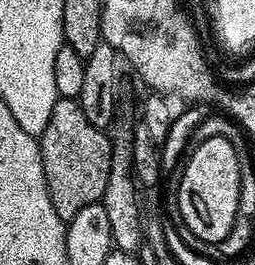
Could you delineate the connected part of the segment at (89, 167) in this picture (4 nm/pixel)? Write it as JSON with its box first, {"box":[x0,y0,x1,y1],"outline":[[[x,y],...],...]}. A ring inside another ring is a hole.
{"box":[39,98,113,222],"outline":[[[59,98],[53,105],[52,116],[45,131],[39,136],[41,157],[44,163],[44,179],[47,180],[48,195],[56,214],[65,222],[71,221],[82,208],[101,202],[104,187],[108,187],[108,173],[111,170],[111,147],[113,142],[107,132],[90,123],[75,98]]]}

